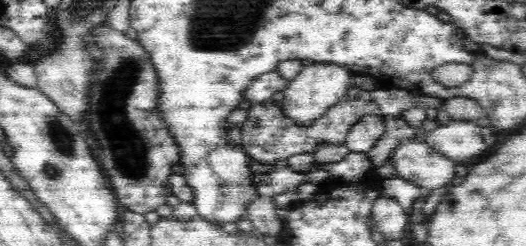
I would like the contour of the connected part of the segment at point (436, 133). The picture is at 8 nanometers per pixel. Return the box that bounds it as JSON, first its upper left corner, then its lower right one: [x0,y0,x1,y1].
[422,120,496,160]

